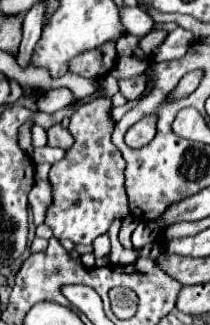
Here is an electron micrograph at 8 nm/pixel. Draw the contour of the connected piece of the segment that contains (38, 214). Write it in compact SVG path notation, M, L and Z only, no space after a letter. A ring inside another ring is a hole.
M37 180L35 186L29 192L29 204L33 210L33 218L35 224L41 224L45 218L45 212L49 208L49 204L53 202L53 194L51 194L51 184L47 180Z

